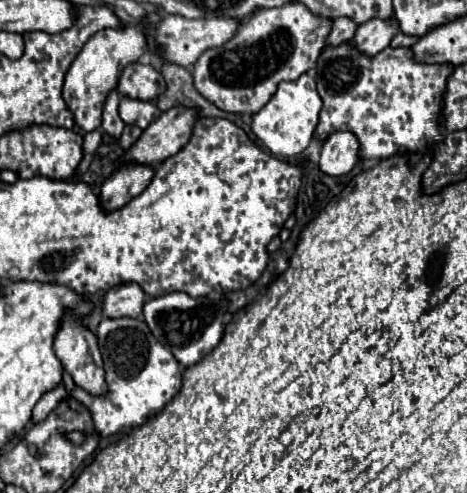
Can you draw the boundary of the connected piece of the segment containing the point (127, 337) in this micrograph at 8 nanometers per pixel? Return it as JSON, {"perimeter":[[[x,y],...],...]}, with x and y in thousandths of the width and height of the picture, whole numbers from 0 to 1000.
{"perimeter":[[[218,647],[206,680],[223,728],[223,769],[231,793],[201,805],[163,781],[154,801],[193,830],[201,874],[214,886],[231,886],[266,866],[296,866],[338,842],[351,822],[385,793],[390,757],[373,720],[334,692],[304,647]]]}

